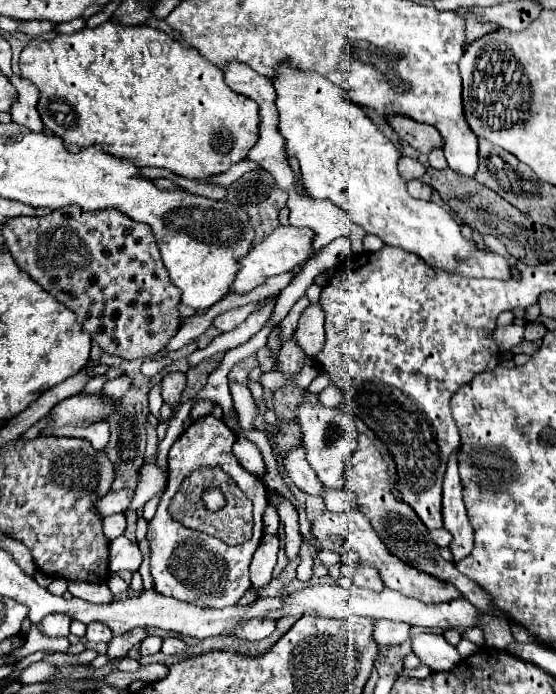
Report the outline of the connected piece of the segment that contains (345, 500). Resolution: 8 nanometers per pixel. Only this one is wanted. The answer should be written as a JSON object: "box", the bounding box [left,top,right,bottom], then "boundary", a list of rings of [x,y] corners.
{"box":[323,488,357,512],"boundary":[[[325,488],[323,500],[325,500],[327,510],[331,510],[331,512],[357,510],[357,500],[349,490],[329,490],[329,488]]]}

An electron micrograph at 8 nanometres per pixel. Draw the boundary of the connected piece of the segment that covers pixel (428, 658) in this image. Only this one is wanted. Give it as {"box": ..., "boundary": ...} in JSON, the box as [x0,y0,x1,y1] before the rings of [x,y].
{"box":[411,632,461,672],"boundary":[[[431,632],[415,634],[411,638],[411,650],[423,664],[431,666],[433,672],[451,670],[461,662],[461,656],[455,646],[447,644],[443,636]]]}

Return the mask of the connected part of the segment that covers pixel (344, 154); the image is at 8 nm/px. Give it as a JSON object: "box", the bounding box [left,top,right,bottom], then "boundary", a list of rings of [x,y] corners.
{"box":[271,62,511,280],"boundary":[[[283,62],[277,68],[277,74],[273,76],[271,82],[277,94],[275,104],[279,114],[279,132],[285,138],[287,158],[299,160],[305,192],[311,198],[331,200],[335,206],[343,208],[347,216],[355,224],[359,224],[367,234],[379,236],[387,246],[397,246],[407,252],[415,252],[435,268],[453,270],[459,276],[477,276],[477,278],[505,280],[509,276],[511,270],[509,270],[507,258],[499,254],[481,252],[473,240],[465,240],[459,232],[459,224],[443,206],[437,206],[425,200],[415,200],[409,196],[405,182],[397,172],[397,160],[399,160],[397,146],[381,134],[381,130],[371,122],[371,118],[357,104],[345,98],[345,92],[339,86],[327,82],[317,72],[303,72],[303,70],[291,68],[287,62]]]}

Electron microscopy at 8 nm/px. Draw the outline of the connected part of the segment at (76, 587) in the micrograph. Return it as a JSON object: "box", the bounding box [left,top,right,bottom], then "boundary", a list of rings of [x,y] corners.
{"box":[67,581,113,604],"boundary":[[[70,581],[67,590],[85,602],[91,604],[109,604],[113,602],[113,594],[107,584],[93,584],[89,582]]]}

